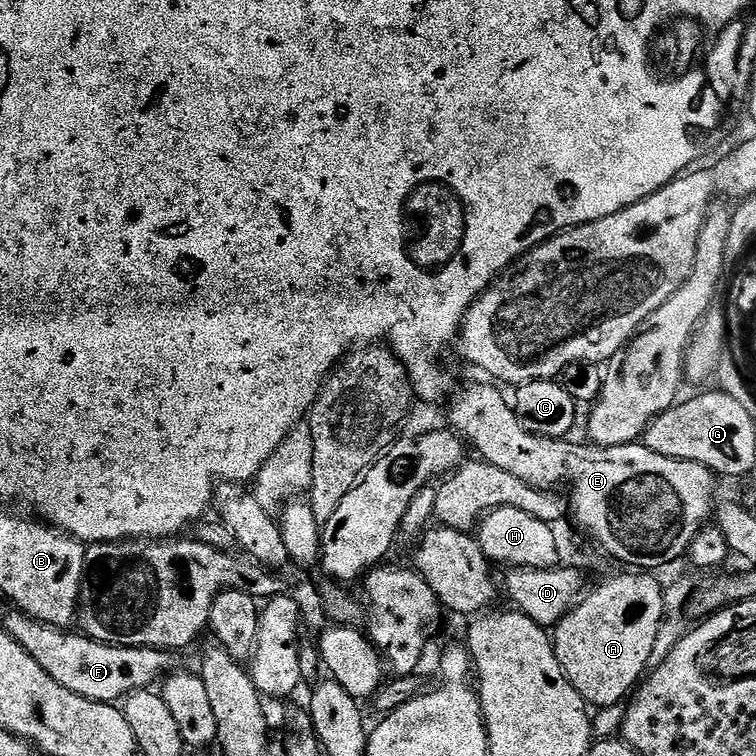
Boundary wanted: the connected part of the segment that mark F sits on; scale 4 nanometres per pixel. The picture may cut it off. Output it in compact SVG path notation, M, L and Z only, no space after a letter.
M12 610L12 613L5 618L2 628L12 635L18 646L26 650L26 654L30 654L30 658L34 658L34 662L38 662L38 666L42 666L42 670L46 670L46 674L50 674L50 678L54 678L54 682L66 686L66 690L74 690L74 694L82 698L90 698L103 704L120 702L131 692L151 689L156 679L159 681L167 677L174 668L171 651L162 648L124 648L121 644L103 644L79 631L50 626L19 610Z

